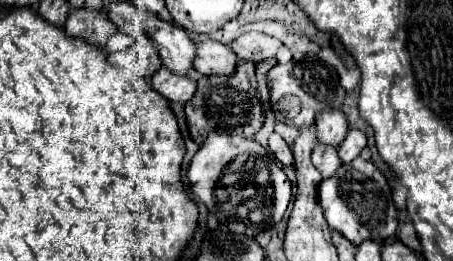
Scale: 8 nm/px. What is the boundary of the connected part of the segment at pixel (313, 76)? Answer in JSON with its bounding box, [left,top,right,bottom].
[269,58,345,126]

